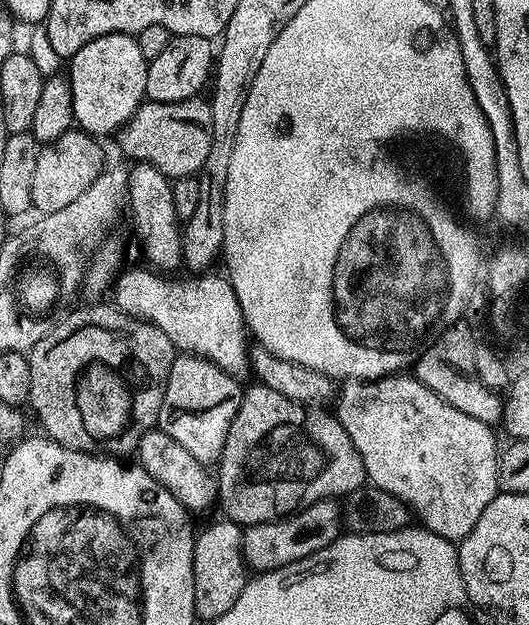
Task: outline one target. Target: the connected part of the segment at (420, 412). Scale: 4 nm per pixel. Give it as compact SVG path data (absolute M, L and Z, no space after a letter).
M390 375L375 381L347 381L340 386L335 397L335 416L338 423L351 435L359 459L363 459L368 484L379 487L399 499L421 521L429 532L443 539L460 543L479 523L479 515L487 511L487 503L498 495L497 458L499 444L494 430L463 415L451 407L435 391L423 387L412 375Z

